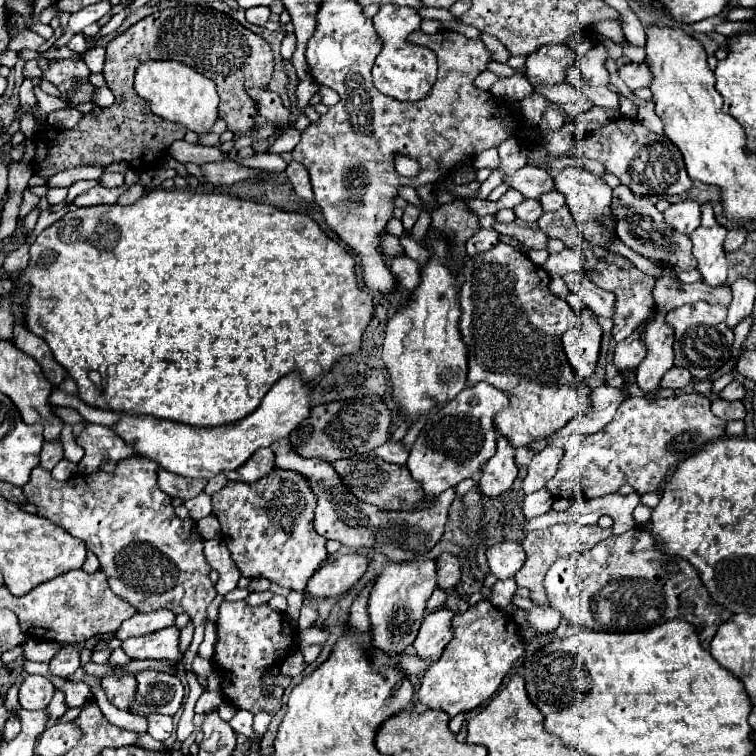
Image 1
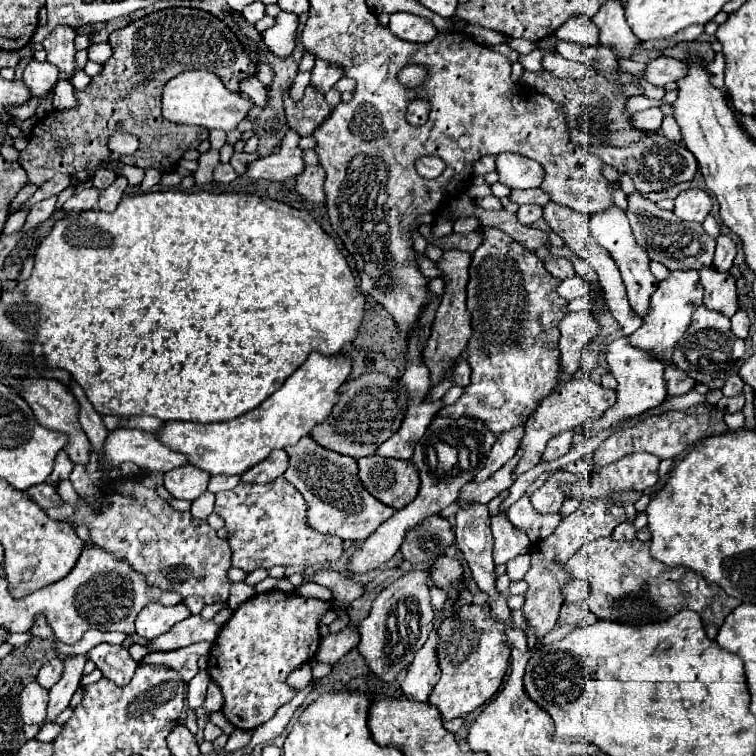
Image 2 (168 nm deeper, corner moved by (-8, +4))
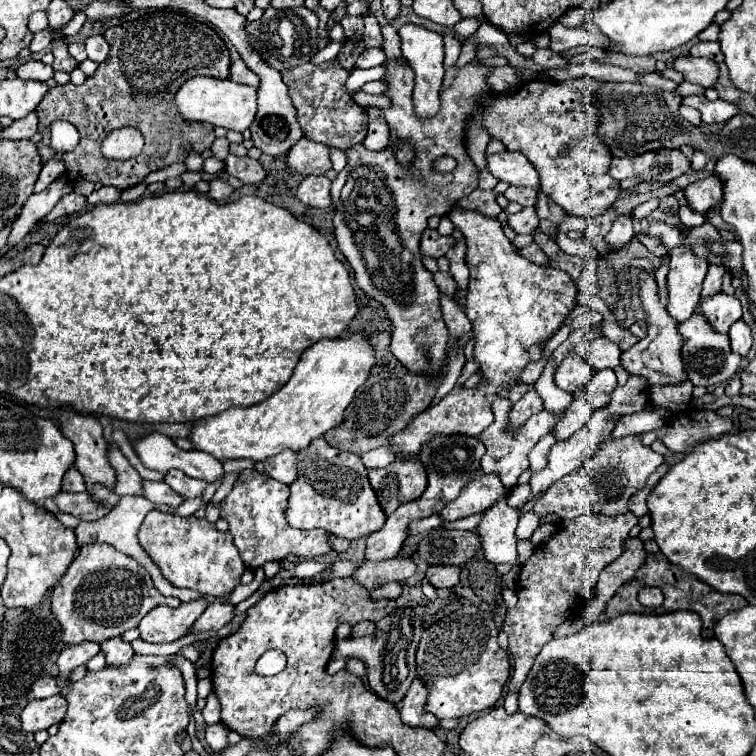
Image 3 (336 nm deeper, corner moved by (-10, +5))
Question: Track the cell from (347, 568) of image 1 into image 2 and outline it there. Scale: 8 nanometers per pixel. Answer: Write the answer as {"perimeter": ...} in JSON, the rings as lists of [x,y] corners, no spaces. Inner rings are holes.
{"perimeter":[[[468,416],[434,418],[432,424],[428,426],[426,434],[422,436],[422,440],[416,444],[414,456],[412,456],[412,462],[418,468],[420,482],[422,482],[416,500],[410,502],[408,506],[404,506],[402,510],[398,510],[370,538],[366,538],[360,544],[360,548],[350,556],[350,560],[346,564],[346,572],[350,576],[366,574],[370,570],[376,570],[380,564],[388,562],[398,552],[406,530],[420,524],[424,518],[428,518],[432,514],[440,514],[440,510],[444,510],[448,504],[452,504],[458,498],[460,488],[474,480],[478,468],[482,468],[482,464],[486,462],[486,456],[490,454],[494,440],[496,440],[496,436],[490,434],[490,430],[486,428],[486,424],[482,424],[482,420],[474,420]]]}

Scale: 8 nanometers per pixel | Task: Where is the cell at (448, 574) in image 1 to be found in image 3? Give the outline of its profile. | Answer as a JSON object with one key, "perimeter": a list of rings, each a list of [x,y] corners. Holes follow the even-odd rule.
{"perimeter":[[[432,565],[426,571],[426,581],[434,585],[436,589],[452,589],[460,579],[460,567],[450,567],[450,565]]]}

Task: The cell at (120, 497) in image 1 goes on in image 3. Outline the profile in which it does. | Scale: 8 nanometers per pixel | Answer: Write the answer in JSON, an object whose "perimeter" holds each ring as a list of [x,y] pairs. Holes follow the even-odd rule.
{"perimeter":[[[150,511],[140,527],[138,539],[144,551],[148,551],[150,559],[160,567],[162,575],[174,587],[192,589],[200,595],[224,597],[240,585],[240,577],[246,571],[230,533],[222,533],[214,527],[214,523],[198,519],[194,515],[178,517],[160,511]]]}

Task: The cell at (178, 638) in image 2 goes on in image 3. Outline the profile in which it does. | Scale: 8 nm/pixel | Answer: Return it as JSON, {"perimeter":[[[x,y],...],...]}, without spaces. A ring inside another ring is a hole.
{"perimeter":[[[216,599],[208,605],[204,615],[196,621],[196,625],[192,627],[192,633],[200,633],[200,631],[208,631],[208,629],[220,629],[226,623],[230,623],[232,619],[234,619],[234,605],[228,601]]]}

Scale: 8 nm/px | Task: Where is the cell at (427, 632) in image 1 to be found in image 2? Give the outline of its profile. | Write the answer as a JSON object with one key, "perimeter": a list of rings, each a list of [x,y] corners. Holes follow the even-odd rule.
{"perimeter":[[[434,628],[428,636],[428,642],[422,646],[422,650],[416,652],[404,680],[402,680],[402,692],[406,696],[416,698],[418,702],[426,702],[430,696],[430,690],[438,682],[440,676],[440,666],[436,658],[436,648],[438,648],[438,628]]]}

